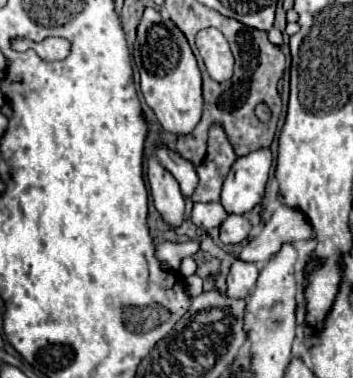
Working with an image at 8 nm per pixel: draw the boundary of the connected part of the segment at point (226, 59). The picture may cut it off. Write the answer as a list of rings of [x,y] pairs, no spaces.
[[[207,28],[197,34],[199,54],[205,62],[209,76],[215,82],[225,82],[233,76],[234,57],[231,50],[225,46],[229,46],[225,44],[225,36],[215,28]]]

